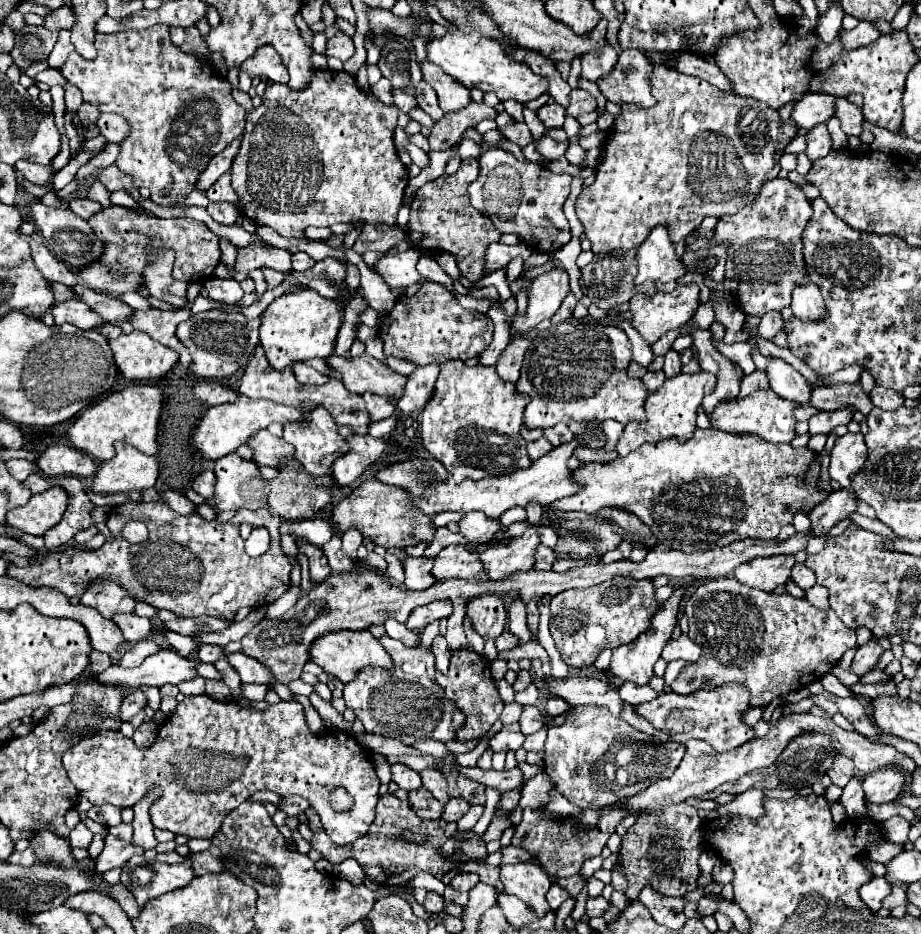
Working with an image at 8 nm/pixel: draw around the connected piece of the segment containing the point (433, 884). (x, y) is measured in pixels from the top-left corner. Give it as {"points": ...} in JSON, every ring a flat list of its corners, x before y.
{"points":[[417,874,411,882,409,882,409,886,421,886,421,888,425,888,425,890,437,890,441,896,443,896,443,892,445,892,445,884,437,878,437,876,433,876,433,874]]}

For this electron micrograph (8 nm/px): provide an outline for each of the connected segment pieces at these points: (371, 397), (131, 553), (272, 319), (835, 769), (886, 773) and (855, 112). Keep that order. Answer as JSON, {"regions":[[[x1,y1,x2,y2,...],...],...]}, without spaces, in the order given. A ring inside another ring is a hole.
{"regions":[[[367,392,367,394,363,394,363,400,367,404,367,412,371,414,371,422,385,420,385,418,389,418,395,412,393,404,389,404,389,400,383,398,383,396]],[[132,501,123,504,123,506,111,508,107,521,109,521,109,530,111,530,113,538,107,540,101,548,87,550,87,548,77,548,77,546,63,546,59,550,45,552,43,556,31,558,29,566,17,566,17,564,11,562,7,566,5,574,9,578,19,580,19,582,27,582,29,586,47,586,47,588,59,590,67,598,83,596,87,586,91,586,91,582,97,580,97,578,111,578,111,580,119,582,119,586,123,586,123,590,127,590,127,594,131,594,131,598,143,600,143,602,147,602,155,608,171,610,171,612,175,612,177,616,183,616,183,618,207,614,207,616,221,618,221,620,233,620,237,610,243,608,243,606,259,608,259,606,271,604,277,598,281,598,283,592,290,586,291,562,285,556,285,552,281,550,281,534,279,534,281,518,275,518,273,514,269,514,267,506,263,506,259,510,237,510,235,518,231,518,225,524,217,524,215,520,211,520,211,522,205,520,199,512,191,512,187,516,181,516,161,502,149,502,149,504,145,502,143,504,143,502],[131,520,145,522,145,526,149,528,149,542,131,544,121,536,125,524,131,522],[245,520,253,528,267,528,269,530,271,546,259,558,251,558,245,552,243,538,239,534,239,526]],[[315,290,289,292,275,298,261,316,259,338,267,360,275,370,287,368,295,360,329,358,341,326,341,310,335,300,319,296]],[[837,756,835,758,835,764,827,770,827,776,831,778,833,784,837,784,839,788,845,788,847,782,853,778,853,762,849,758,843,758,843,756]],[[893,768,887,770,879,770,875,774,867,774,863,780,863,792,865,792,865,800,871,804,885,804,885,802,893,802,901,790,903,790,905,778,903,774,899,774]],[[837,98,837,102,835,102,835,118,841,122,841,130,845,134,849,134,849,136,851,134,853,136,861,134,861,120,863,120,861,108,847,102,847,98]]]}

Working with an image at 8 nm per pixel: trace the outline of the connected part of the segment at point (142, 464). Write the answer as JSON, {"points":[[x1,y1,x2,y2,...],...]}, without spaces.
{"points":[[115,442,115,456,101,464,93,476,95,494,115,494,129,490,145,490,155,484,159,462,155,456,145,456,125,442]]}

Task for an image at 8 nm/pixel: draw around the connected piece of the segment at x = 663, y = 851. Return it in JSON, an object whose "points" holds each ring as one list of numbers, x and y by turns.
{"points":[[687,802,639,816,637,822,623,836,619,850,619,862,629,880,629,888,625,890,627,898,637,900,643,886,651,886,665,896,677,896,677,898,689,890,695,890,697,876,701,874,697,868,699,854,703,852,701,834,703,834,703,822,697,810]]}

